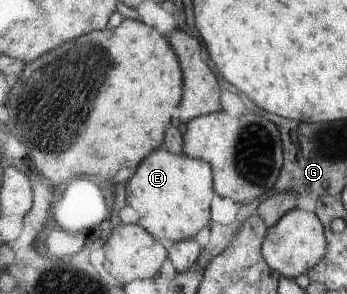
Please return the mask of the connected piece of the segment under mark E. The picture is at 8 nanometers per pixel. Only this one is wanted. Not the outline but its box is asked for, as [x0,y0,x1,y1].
[125,148,215,242]

